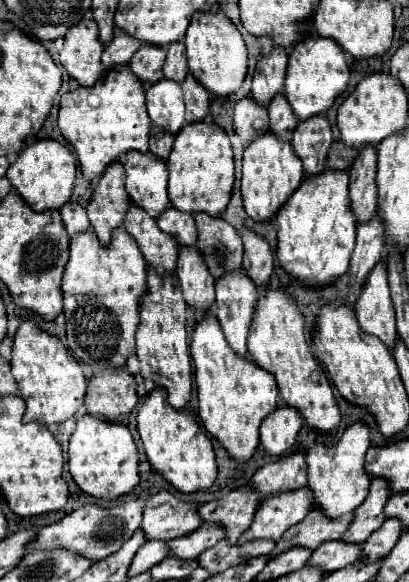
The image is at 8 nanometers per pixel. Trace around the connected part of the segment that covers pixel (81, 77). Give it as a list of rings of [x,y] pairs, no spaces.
[[[82,18],[64,34],[60,64],[80,86],[94,86],[94,82],[102,76],[104,70],[100,62],[102,48],[104,46],[98,40],[96,22]]]

